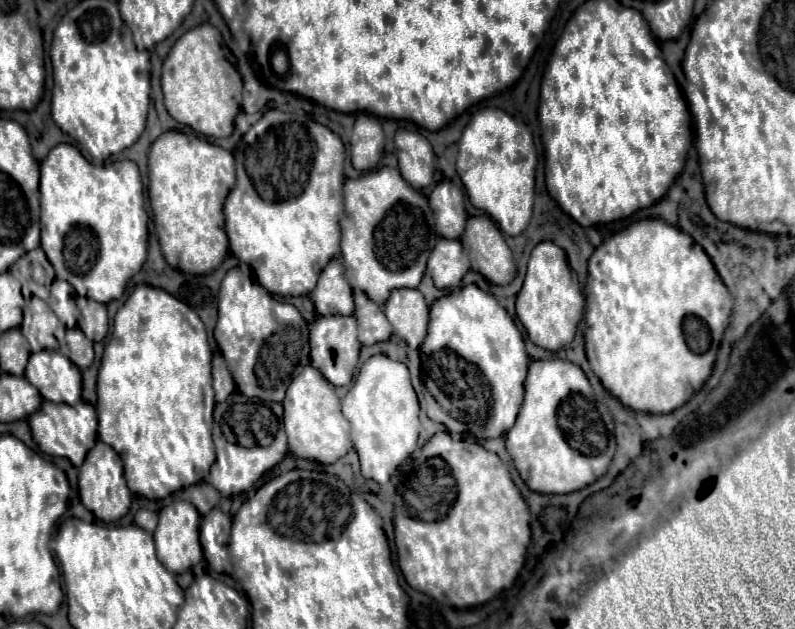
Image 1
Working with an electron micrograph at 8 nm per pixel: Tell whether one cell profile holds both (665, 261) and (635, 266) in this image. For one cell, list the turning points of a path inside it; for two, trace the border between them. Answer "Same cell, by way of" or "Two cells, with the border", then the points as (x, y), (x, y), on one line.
Same cell, by way of (650, 257)

